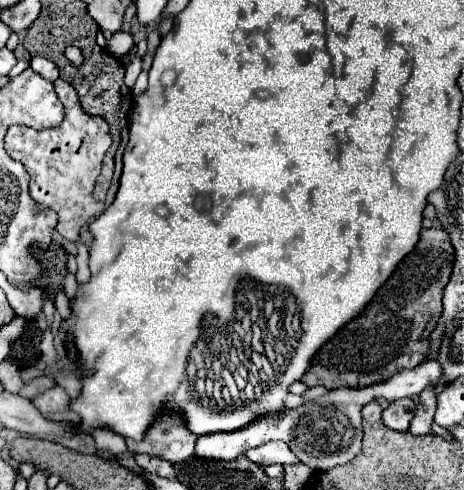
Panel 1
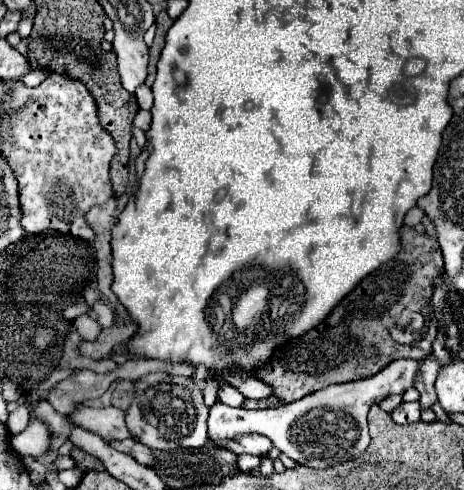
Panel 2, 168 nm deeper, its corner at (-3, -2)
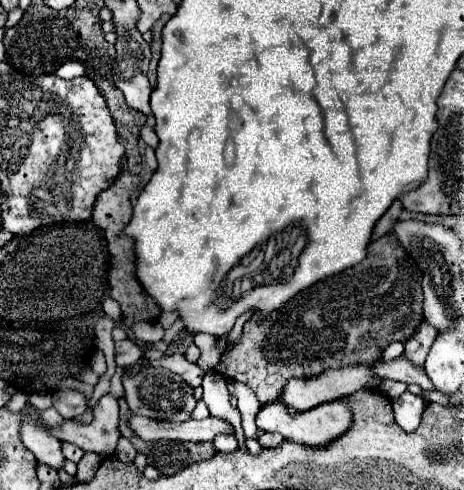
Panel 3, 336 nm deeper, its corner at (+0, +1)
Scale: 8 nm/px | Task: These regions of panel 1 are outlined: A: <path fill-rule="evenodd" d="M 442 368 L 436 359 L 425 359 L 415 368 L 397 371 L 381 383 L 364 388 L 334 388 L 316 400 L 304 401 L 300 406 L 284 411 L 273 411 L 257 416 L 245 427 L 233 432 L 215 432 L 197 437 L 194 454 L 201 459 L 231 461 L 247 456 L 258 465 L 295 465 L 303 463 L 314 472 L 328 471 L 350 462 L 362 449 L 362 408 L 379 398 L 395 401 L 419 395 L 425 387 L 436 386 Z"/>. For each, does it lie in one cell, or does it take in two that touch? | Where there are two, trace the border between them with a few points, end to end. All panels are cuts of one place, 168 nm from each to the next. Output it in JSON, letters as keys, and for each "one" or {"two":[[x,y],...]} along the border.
{"A":{"two":[[244,455],[250,447],[265,441],[281,440],[288,445],[290,451],[299,462]]}}

